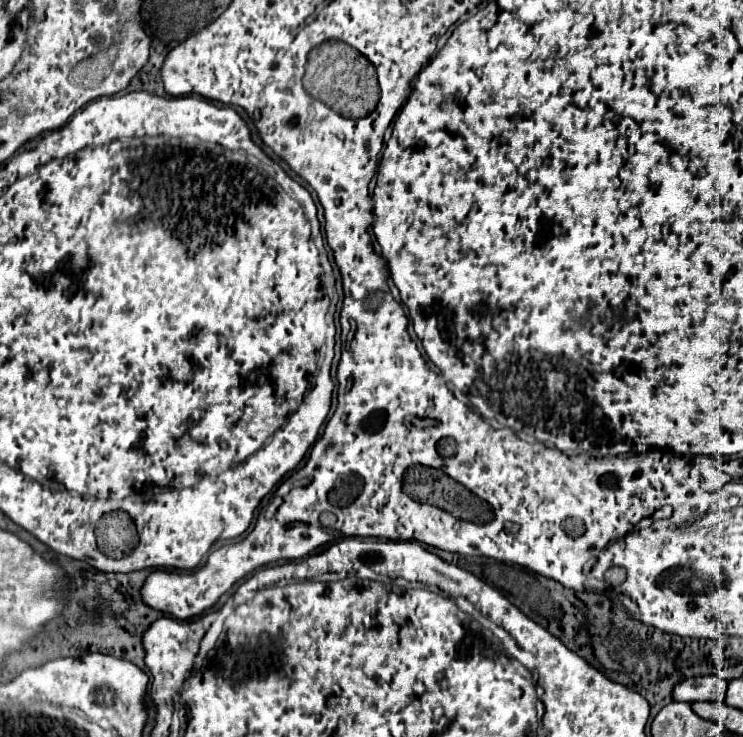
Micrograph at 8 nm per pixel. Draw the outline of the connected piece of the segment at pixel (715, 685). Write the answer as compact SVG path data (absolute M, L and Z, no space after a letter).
M715 675L705 677L689 677L675 685L673 699L675 701L723 701L725 699L727 681L719 679Z

